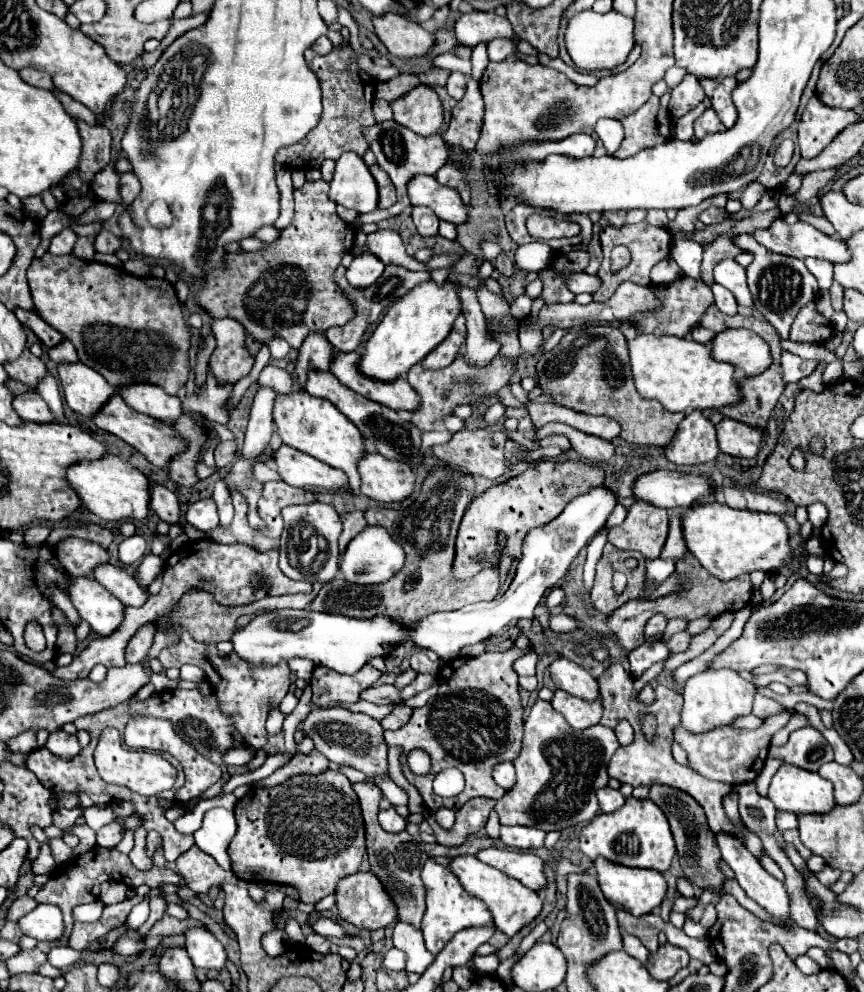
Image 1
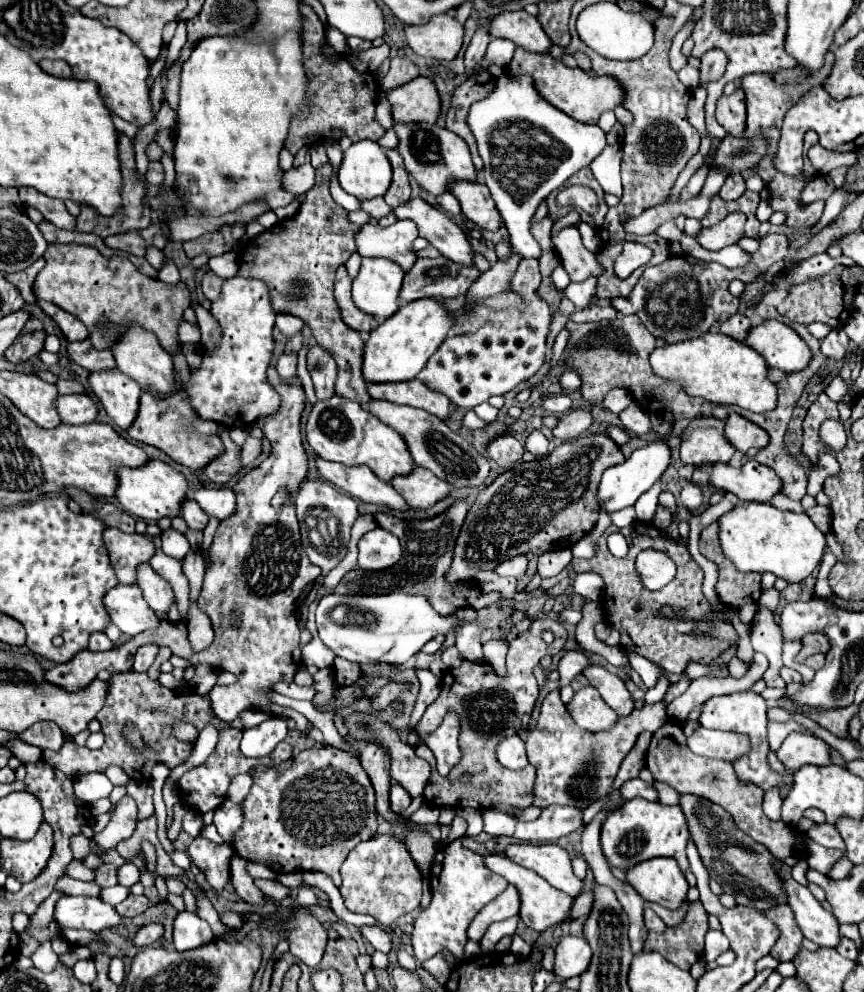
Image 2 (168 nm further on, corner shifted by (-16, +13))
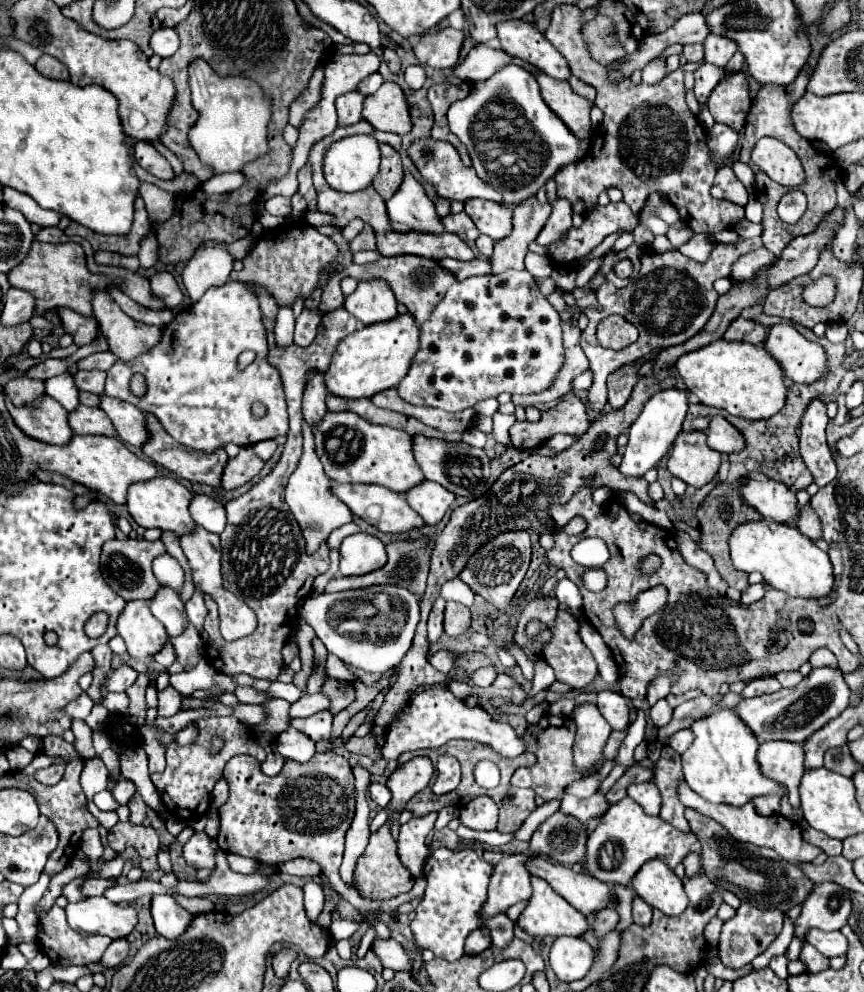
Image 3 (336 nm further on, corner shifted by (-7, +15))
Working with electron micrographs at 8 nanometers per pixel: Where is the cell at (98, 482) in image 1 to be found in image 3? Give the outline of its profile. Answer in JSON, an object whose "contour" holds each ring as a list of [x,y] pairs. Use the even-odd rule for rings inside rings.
{"contour":[[[153,477],[149,481],[137,481],[127,489],[127,509],[137,525],[151,529],[159,527],[161,531],[173,531],[181,537],[195,527],[195,521],[189,515],[189,501],[193,493],[175,479],[169,477]]]}

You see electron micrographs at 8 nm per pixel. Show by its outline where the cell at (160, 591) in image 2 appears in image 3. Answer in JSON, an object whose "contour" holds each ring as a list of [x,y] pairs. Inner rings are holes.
{"contour":[[[161,585],[147,603],[149,603],[151,613],[165,625],[169,637],[177,637],[183,633],[185,629],[183,603],[173,589]]]}

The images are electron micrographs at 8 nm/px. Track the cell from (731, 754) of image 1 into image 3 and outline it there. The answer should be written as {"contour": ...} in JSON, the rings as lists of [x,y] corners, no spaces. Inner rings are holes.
{"contour":[[[681,729],[681,731],[677,731],[669,741],[667,741],[667,745],[669,747],[673,747],[677,753],[685,753],[687,749],[689,749],[689,745],[693,743],[693,731],[691,729]]]}

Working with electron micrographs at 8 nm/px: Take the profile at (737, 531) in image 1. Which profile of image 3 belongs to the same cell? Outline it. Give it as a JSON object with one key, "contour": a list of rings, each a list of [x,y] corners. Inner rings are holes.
{"contour":[[[771,519],[745,521],[733,529],[729,549],[735,569],[745,573],[759,571],[767,585],[781,589],[791,597],[823,597],[833,589],[833,567],[829,555],[793,525],[775,523]]]}

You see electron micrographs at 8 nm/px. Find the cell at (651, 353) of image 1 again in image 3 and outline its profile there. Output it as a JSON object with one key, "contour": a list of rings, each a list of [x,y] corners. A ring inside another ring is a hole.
{"contour":[[[719,339],[703,349],[681,355],[675,363],[675,369],[685,381],[685,387],[701,403],[725,409],[731,415],[743,419],[767,419],[783,409],[787,395],[783,371],[779,363],[771,359],[767,351],[763,351],[763,347]]]}

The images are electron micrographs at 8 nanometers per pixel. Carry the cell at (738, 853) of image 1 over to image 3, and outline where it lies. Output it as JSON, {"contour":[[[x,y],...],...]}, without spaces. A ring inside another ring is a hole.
{"contour":[[[809,929],[805,935],[805,941],[811,943],[819,953],[827,957],[837,957],[837,955],[847,953],[847,939],[841,931],[825,933],[821,929]]]}

